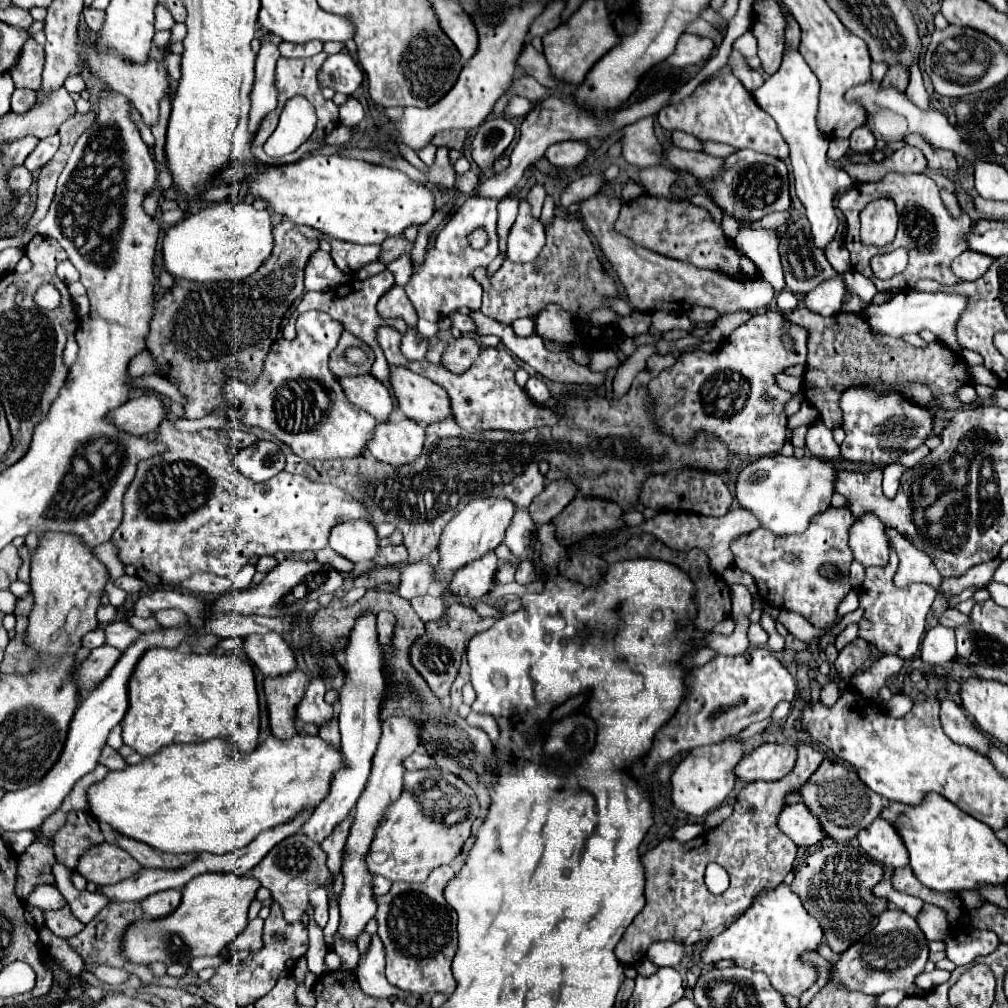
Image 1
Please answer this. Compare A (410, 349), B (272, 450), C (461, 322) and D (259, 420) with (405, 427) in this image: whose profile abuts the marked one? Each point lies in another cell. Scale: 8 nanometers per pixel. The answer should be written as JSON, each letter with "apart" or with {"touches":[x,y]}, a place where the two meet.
{"A":"apart","B":"apart","C":"apart","D":{"touches":[373,435]}}

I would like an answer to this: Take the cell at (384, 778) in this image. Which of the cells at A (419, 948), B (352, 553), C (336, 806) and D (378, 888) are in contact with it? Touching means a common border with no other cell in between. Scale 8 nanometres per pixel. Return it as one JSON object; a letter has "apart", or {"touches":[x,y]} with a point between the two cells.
{"A":{"touches":[376,906]},"B":"apart","C":{"touches":[371,767]},"D":{"touches":[370,884]}}

